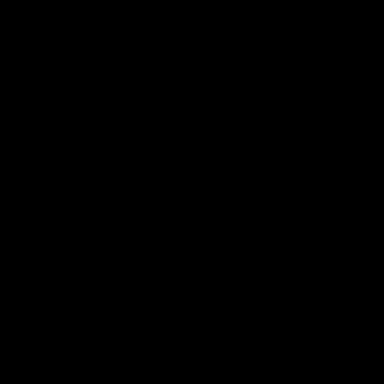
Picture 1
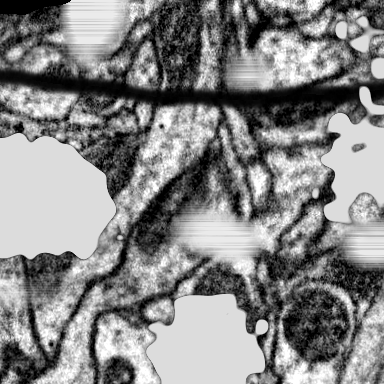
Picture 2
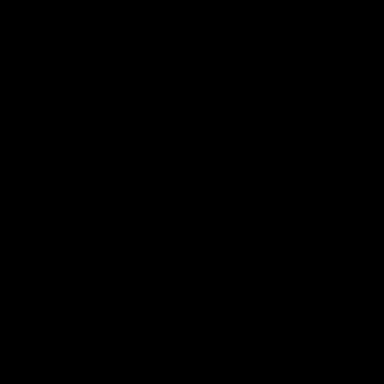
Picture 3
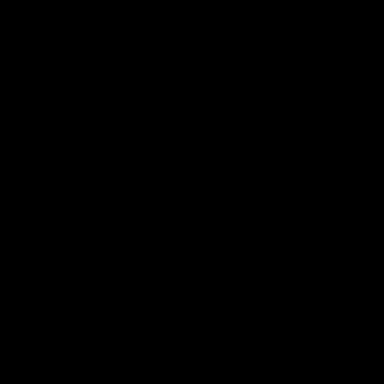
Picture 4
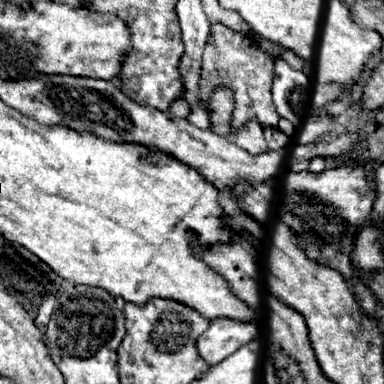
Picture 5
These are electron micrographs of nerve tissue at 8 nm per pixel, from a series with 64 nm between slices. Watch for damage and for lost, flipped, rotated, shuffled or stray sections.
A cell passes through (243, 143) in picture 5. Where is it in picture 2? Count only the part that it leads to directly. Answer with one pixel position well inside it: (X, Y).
(143, 109)

